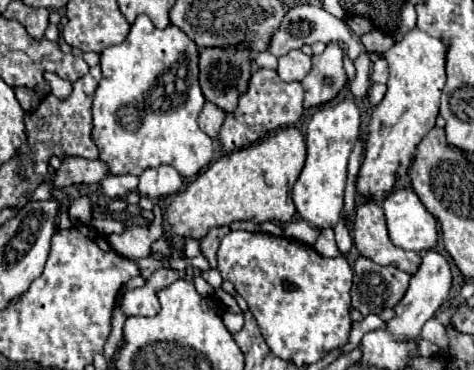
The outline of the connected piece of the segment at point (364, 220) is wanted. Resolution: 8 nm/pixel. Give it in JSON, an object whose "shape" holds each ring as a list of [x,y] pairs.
{"shape":[[[363,203],[355,209],[353,239],[357,251],[377,265],[393,265],[411,275],[421,265],[421,255],[417,251],[403,251],[391,243],[383,209],[377,203]]]}

